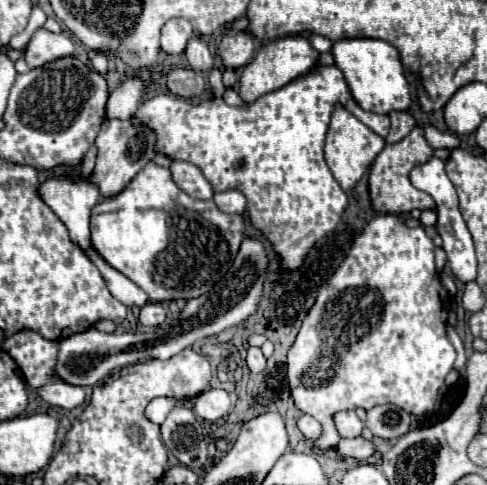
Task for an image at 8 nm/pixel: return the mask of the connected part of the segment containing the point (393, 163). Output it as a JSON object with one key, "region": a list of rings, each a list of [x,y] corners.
{"region":[[[412,130],[406,138],[402,138],[396,144],[386,144],[384,150],[376,156],[372,168],[370,168],[370,180],[372,184],[370,196],[372,196],[372,206],[380,214],[408,214],[414,208],[420,210],[436,210],[436,202],[430,194],[418,190],[410,182],[410,172],[418,164],[428,162],[434,156],[434,148],[426,142],[424,130]]]}

